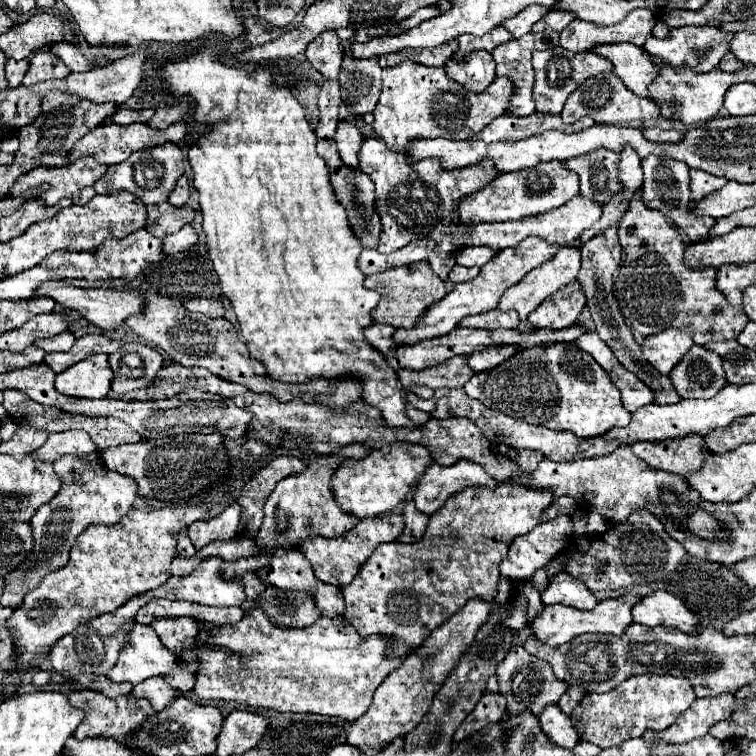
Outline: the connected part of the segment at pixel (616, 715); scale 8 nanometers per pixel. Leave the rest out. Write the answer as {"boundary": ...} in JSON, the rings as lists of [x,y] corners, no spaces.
{"boundary":[[[636,675],[604,695],[588,693],[570,717],[582,741],[608,749],[624,743],[626,739],[642,737],[648,729],[664,731],[692,705],[694,699],[696,695],[688,679],[672,675]]]}

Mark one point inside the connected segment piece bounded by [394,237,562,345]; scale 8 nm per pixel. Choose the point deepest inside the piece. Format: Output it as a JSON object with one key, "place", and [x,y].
{"place":[509,266]}

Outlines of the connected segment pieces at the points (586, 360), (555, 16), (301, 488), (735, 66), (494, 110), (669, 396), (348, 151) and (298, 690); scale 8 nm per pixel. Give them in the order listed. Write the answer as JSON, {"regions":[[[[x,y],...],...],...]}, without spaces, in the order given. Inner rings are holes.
{"regions":[[[[576,343],[520,349],[500,367],[474,373],[464,385],[464,391],[504,415],[532,425],[540,423],[556,431],[570,431],[582,439],[598,437],[630,423],[630,413],[622,407],[618,387],[586,351],[576,347]]],[[[552,9],[544,19],[540,19],[534,27],[532,27],[532,31],[534,33],[538,33],[538,31],[542,31],[542,29],[546,29],[546,27],[550,27],[550,29],[554,29],[554,31],[562,31],[570,21],[574,21],[576,19],[576,15],[572,15],[572,13],[568,13],[568,11],[564,11],[564,9]]],[[[354,445],[354,447],[346,447],[340,449],[336,455],[332,457],[318,457],[304,473],[300,475],[290,475],[286,479],[282,479],[274,491],[268,495],[266,505],[264,505],[264,515],[274,515],[274,509],[284,509],[284,511],[298,511],[298,527],[290,529],[288,535],[292,535],[292,541],[300,541],[304,537],[310,535],[322,535],[322,537],[340,537],[346,531],[350,531],[358,519],[352,515],[346,515],[334,501],[332,491],[330,491],[330,479],[336,471],[336,467],[340,465],[340,461],[344,457],[362,457],[368,455],[370,451],[362,445]]],[[[728,53],[728,55],[720,61],[720,69],[722,69],[722,71],[728,71],[728,73],[738,71],[738,69],[742,69],[742,67],[744,67],[744,63],[740,63],[732,53]]],[[[402,61],[382,71],[382,95],[374,109],[374,131],[388,147],[404,147],[412,139],[472,139],[492,119],[504,115],[510,107],[514,83],[508,77],[496,77],[484,93],[472,93],[446,77],[442,67],[426,67],[414,61]]],[[[606,229],[602,235],[590,239],[582,249],[582,269],[578,273],[578,279],[582,283],[582,289],[586,293],[586,305],[590,309],[590,315],[594,319],[594,327],[596,333],[600,335],[600,339],[614,351],[616,359],[628,369],[632,371],[642,383],[646,383],[652,391],[654,391],[654,403],[678,403],[680,395],[676,395],[676,389],[672,387],[670,379],[660,375],[644,357],[642,357],[642,349],[640,345],[634,341],[630,327],[624,323],[624,317],[620,315],[618,303],[614,299],[612,293],[612,285],[614,285],[614,271],[620,267],[620,241],[618,241],[618,233],[616,229]]],[[[340,121],[336,135],[334,135],[340,159],[344,161],[344,165],[352,167],[352,169],[360,169],[360,143],[362,143],[362,133],[348,121]]],[[[252,609],[238,625],[200,625],[198,639],[204,643],[214,645],[210,649],[206,645],[200,649],[202,671],[196,675],[194,693],[200,699],[228,699],[238,701],[246,707],[264,707],[274,711],[288,711],[288,713],[318,713],[326,717],[340,717],[346,721],[356,721],[364,715],[372,703],[372,695],[376,687],[390,675],[400,659],[388,659],[384,653],[390,645],[390,639],[380,635],[360,637],[356,629],[344,617],[320,617],[314,625],[304,629],[290,629],[290,627],[276,627],[268,615],[260,609]],[[222,649],[230,649],[232,655],[224,653]]]]}

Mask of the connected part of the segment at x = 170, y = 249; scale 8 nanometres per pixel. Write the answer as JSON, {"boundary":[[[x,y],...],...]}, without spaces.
{"boundary":[[[184,225],[178,233],[172,233],[164,239],[164,251],[168,255],[180,253],[180,251],[192,251],[192,249],[196,249],[198,243],[200,243],[200,239],[198,239],[196,229],[192,225]]]}

